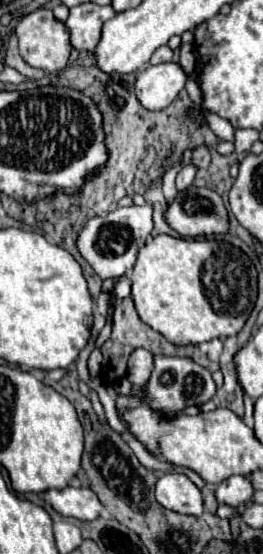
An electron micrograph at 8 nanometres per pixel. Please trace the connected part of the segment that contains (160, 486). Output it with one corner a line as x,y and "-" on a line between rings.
165,472
155,486
157,502
173,512
201,516
203,512
203,496
199,488
179,472

